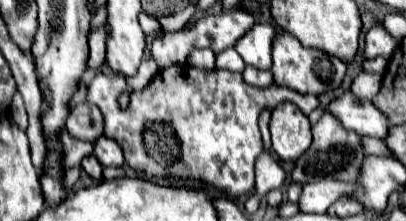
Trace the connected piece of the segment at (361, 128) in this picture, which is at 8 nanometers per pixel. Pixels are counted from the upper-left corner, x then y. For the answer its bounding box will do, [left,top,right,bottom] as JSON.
[328,92,390,140]

